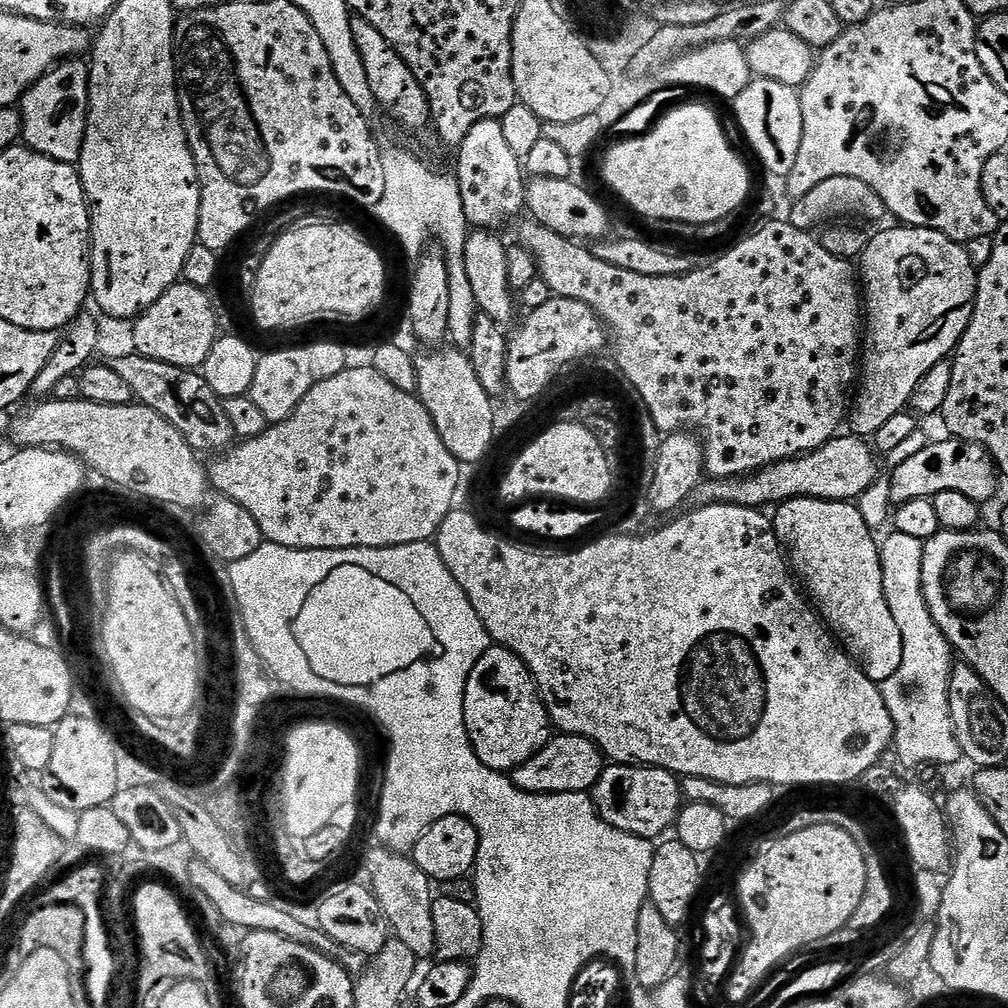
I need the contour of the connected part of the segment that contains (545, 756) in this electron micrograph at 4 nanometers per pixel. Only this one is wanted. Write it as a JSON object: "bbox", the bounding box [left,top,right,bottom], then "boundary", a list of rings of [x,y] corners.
{"bbox":[510,734,606,794],"boundary":[[[556,734],[545,748],[538,750],[538,754],[534,754],[534,758],[522,762],[522,766],[513,768],[510,775],[518,790],[526,790],[530,794],[591,793],[604,767],[606,767],[606,757],[594,741],[587,740],[584,736]]]}

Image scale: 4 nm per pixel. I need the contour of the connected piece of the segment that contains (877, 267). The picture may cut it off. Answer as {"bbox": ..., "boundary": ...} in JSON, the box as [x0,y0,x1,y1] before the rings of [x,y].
{"bbox":[850,227,978,438],"boundary":[[[895,227],[873,235],[858,264],[862,277],[862,304],[866,309],[866,339],[862,344],[862,375],[850,404],[850,432],[861,438],[875,437],[876,432],[894,418],[894,414],[909,407],[918,382],[922,382],[922,378],[926,378],[938,362],[949,359],[955,353],[972,317],[972,305],[976,303],[978,269],[970,262],[963,243],[938,230]]]}

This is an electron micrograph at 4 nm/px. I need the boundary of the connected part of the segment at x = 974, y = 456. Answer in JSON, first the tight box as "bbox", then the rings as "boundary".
{"bbox":[888,439,998,506],"boundary":[[[943,439],[937,444],[936,441],[929,442],[914,458],[909,458],[897,468],[891,469],[888,480],[893,505],[899,506],[915,500],[931,500],[943,492],[966,494],[966,498],[977,502],[985,502],[984,500],[995,494],[998,469],[992,463],[988,451],[965,440]]]}

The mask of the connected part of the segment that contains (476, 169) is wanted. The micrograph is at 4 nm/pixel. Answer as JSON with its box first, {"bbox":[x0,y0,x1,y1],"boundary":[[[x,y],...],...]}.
{"bbox":[454,120,526,229],"boundary":[[[499,120],[478,122],[478,126],[466,134],[455,156],[454,175],[462,194],[466,218],[473,229],[499,229],[503,220],[512,220],[520,211],[525,211],[526,173],[522,161],[510,151]]]}

